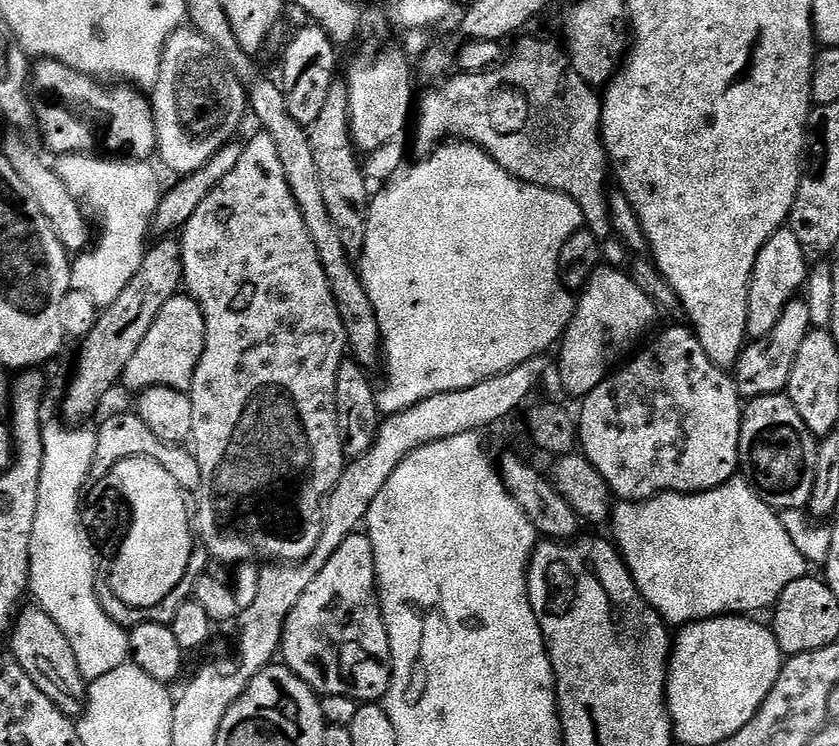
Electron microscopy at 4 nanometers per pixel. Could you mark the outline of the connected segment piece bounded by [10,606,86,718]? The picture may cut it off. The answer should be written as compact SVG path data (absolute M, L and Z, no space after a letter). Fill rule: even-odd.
M38 606L28 607L21 607L10 629L11 654L18 666L26 670L30 682L34 682L34 686L38 686L38 690L42 690L42 694L46 694L46 698L50 698L50 702L54 702L64 716L79 718L85 708L86 681L78 670L78 658L74 658L74 650L66 634L58 630L54 618Z

